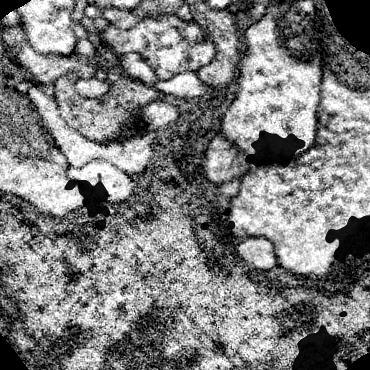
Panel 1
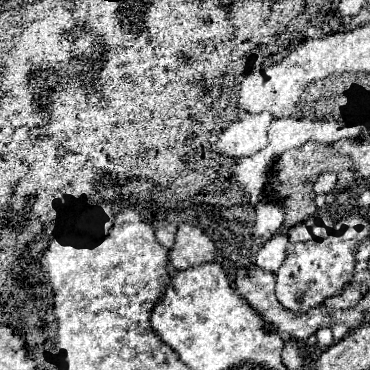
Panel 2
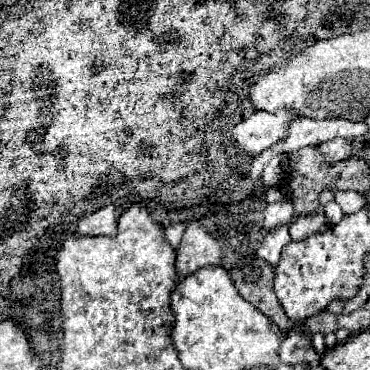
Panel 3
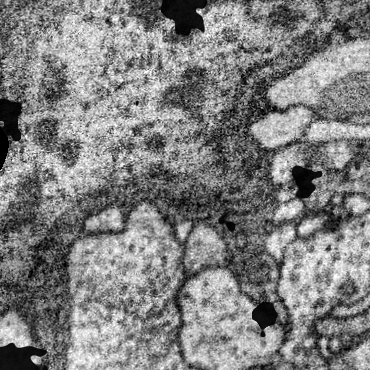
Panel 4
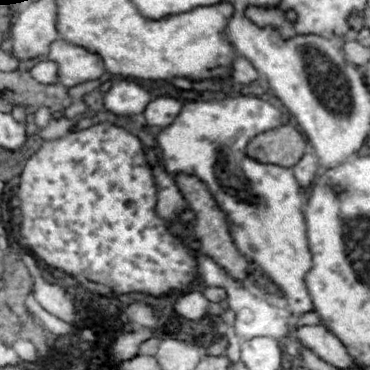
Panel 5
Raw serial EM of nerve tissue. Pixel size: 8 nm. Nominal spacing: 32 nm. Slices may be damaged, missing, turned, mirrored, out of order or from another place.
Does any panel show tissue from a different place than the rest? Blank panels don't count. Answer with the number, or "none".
5

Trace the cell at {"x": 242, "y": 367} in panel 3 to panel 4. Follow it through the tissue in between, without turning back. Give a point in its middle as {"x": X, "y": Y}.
{"x": 222, "y": 332}

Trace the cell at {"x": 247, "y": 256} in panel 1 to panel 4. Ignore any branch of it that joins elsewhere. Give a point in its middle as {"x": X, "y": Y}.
{"x": 110, "y": 220}

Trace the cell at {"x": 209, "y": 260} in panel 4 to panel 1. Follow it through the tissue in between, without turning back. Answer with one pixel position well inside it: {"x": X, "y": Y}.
{"x": 223, "y": 162}

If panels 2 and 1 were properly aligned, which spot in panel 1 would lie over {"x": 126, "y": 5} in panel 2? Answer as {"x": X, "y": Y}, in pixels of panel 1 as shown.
{"x": 63, "y": 351}

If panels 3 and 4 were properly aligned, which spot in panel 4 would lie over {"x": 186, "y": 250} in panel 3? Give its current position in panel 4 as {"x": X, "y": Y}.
{"x": 191, "y": 247}

